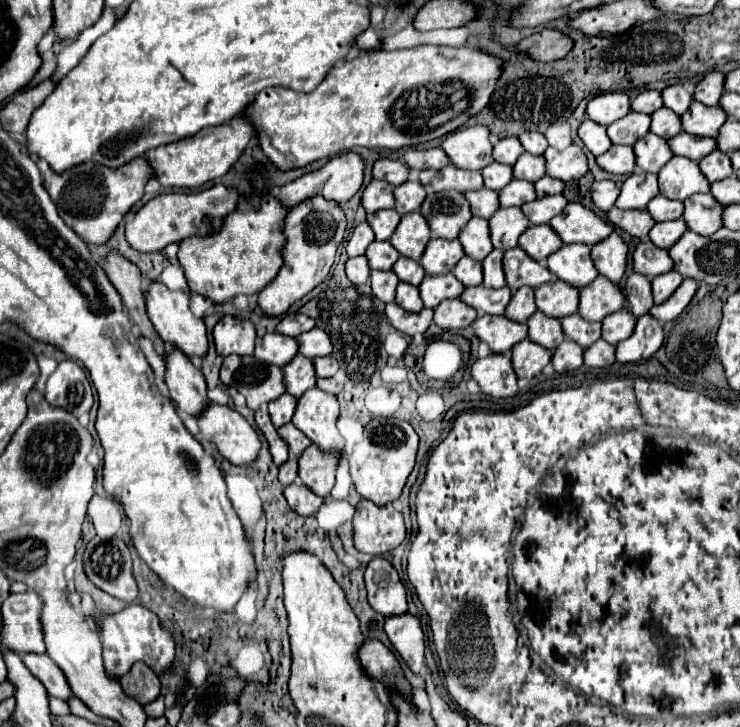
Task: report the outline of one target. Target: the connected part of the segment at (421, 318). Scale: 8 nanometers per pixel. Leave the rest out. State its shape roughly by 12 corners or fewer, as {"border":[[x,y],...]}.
{"border":[[387,304],[391,326],[407,336],[425,334],[433,310],[413,314]]}

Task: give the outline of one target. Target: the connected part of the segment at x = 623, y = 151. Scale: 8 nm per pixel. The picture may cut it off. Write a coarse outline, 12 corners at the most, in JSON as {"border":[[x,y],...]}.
{"border":[[611,146],[597,156],[609,174],[633,174],[631,146]]}

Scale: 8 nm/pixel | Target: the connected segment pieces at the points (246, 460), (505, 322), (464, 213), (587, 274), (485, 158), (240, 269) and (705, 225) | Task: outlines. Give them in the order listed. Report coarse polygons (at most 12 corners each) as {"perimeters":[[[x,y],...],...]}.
{"perimeters":[[[207,402],[199,434],[231,464],[251,464],[257,432],[229,406]],[[481,316],[475,336],[495,354],[509,354],[527,326],[505,316]],[[457,190],[431,192],[421,214],[435,238],[455,240],[471,208]],[[585,244],[561,246],[547,268],[583,288],[597,276]],[[481,124],[451,132],[441,148],[457,168],[483,170],[493,160]],[[245,196],[177,258],[213,304],[261,292],[279,272],[287,210]],[[711,194],[683,202],[687,230],[709,236],[723,226]]]}

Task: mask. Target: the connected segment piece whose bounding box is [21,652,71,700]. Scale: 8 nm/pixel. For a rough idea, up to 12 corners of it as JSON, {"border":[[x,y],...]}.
{"border":[[23,652],[21,660],[51,696],[71,696],[65,674],[47,654]]}

